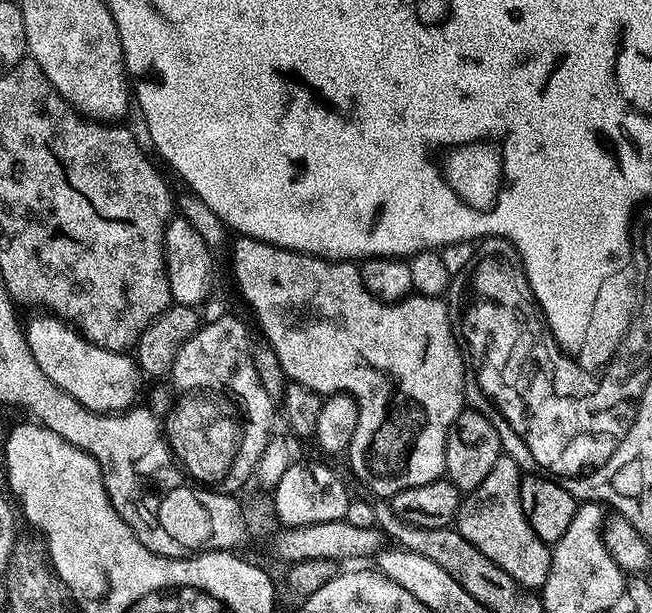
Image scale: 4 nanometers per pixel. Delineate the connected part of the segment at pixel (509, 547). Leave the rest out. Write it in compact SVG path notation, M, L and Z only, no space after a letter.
M501 454L480 485L461 499L454 527L466 542L478 546L490 562L502 566L502 570L506 570L506 574L510 574L510 578L517 580L523 588L540 590L550 572L552 549L538 538L538 534L534 534L530 522L526 522L520 502L521 475L514 460Z

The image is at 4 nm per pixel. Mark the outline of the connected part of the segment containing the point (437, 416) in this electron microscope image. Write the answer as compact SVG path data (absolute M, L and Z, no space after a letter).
M240 236L237 244L232 248L232 272L236 275L236 284L244 295L246 303L252 307L256 320L260 323L263 339L271 344L274 353L281 362L282 370L287 379L292 382L303 381L303 376L312 380L324 380L329 393L347 392L354 397L358 410L358 430L354 430L354 438L350 442L346 453L348 464L352 472L373 492L376 498L390 498L402 490L410 490L414 486L426 486L426 482L434 482L445 475L446 438L454 418L465 411L466 405L463 392L463 378L465 372L464 354L457 341L457 329L452 326L450 311L447 303L439 296L421 296L413 294L406 300L399 300L397 304L383 304L375 300L362 286L360 269L352 262L333 262L324 260L320 256L307 256L305 252L291 252L273 244L264 244L261 240L251 240L249 236Z

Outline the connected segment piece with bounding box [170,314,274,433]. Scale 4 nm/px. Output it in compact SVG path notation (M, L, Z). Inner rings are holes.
M235 314L217 316L209 319L197 332L178 350L178 358L170 373L170 384L184 384L184 388L192 388L192 384L200 384L199 388L212 388L216 396L224 396L228 400L228 408L236 412L240 418L240 433L244 432L244 420L238 412L238 404L250 404L252 420L258 428L274 428L272 409L274 403L263 390L262 382L254 370L254 362L246 347L249 339L248 330Z

